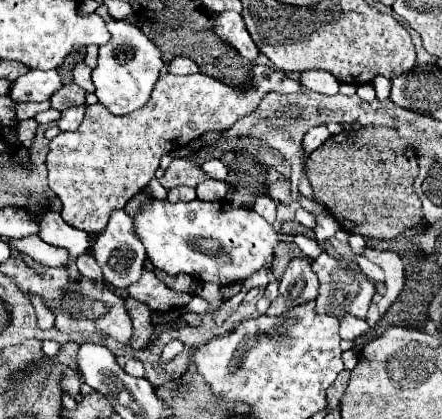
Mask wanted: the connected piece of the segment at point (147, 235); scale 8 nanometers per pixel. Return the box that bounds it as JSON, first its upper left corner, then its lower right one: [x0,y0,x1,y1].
[135,200,279,286]

